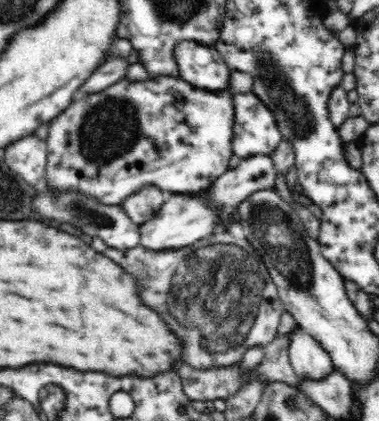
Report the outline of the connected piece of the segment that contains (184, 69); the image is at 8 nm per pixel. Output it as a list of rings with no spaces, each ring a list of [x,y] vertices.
[[[181,40],[175,46],[174,54],[181,79],[209,92],[229,89],[229,74],[232,70],[214,46]]]

